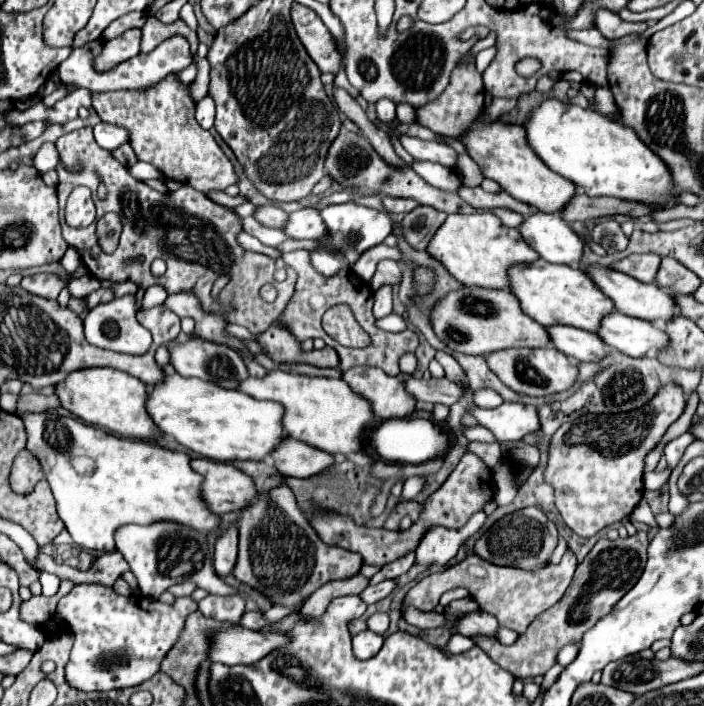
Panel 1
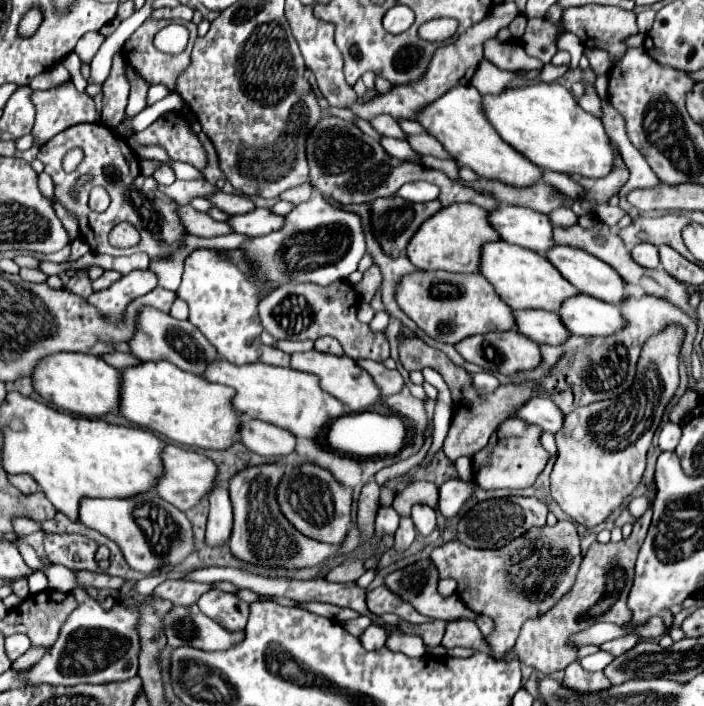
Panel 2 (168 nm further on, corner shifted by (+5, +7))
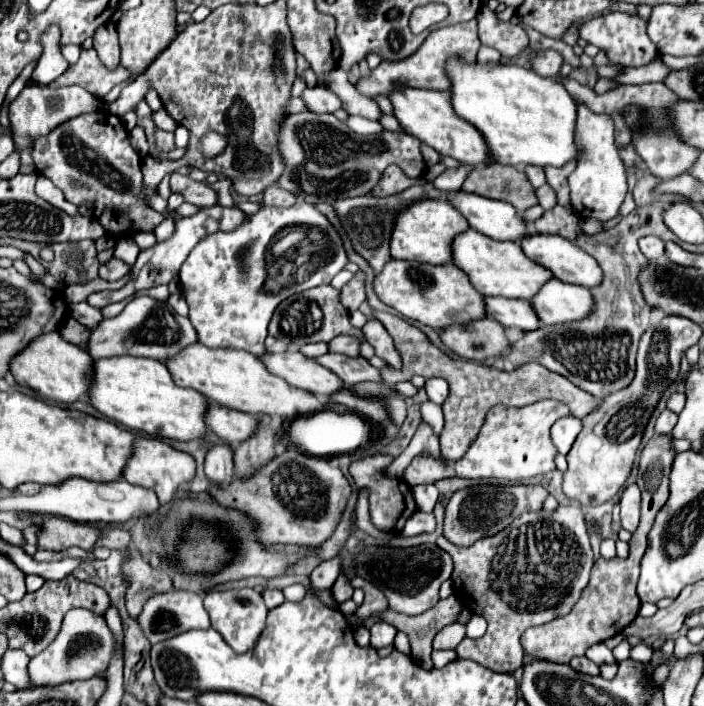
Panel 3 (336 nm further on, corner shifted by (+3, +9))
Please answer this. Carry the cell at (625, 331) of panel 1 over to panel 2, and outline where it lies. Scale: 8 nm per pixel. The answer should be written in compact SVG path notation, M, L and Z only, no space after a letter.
M573 296L563 302L559 316L569 332L577 336L611 336L625 328L621 308L593 296Z

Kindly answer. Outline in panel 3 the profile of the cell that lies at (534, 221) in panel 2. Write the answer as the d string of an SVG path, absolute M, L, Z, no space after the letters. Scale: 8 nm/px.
M445 192L449 204L461 212L461 216L469 222L469 228L493 238L493 240L511 240L519 242L525 238L527 226L517 210L499 200L489 200L471 192Z

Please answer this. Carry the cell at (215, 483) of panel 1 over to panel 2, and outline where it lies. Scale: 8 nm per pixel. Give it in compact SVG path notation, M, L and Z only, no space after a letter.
M169 444L163 452L163 464L165 464L165 476L161 478L161 482L157 484L157 494L167 500L169 504L173 504L175 508L181 508L183 512L189 508L195 508L203 498L209 496L209 492L215 488L215 478L217 478L217 466L211 458Z

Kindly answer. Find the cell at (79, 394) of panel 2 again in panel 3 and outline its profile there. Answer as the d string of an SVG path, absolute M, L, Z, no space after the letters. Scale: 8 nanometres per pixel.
M57 330L51 334L41 334L35 342L29 342L19 354L15 354L15 358L11 358L9 370L17 384L25 384L57 404L71 404L87 396L91 386L91 364L91 356L83 352L83 348L67 342Z

